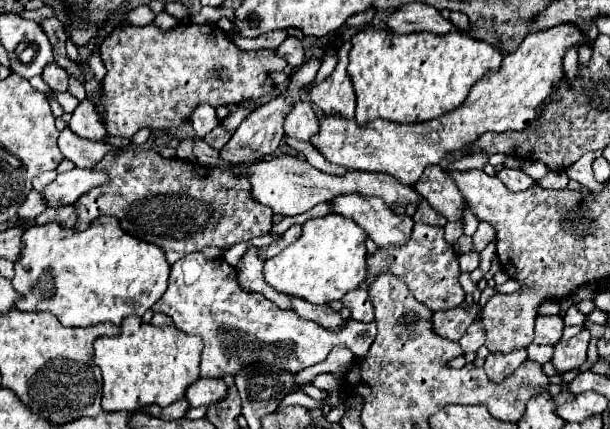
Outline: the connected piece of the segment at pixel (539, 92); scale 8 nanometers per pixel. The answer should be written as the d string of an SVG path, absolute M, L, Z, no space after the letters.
M559 24L551 30L533 32L515 52L503 58L499 72L489 72L487 78L479 80L465 102L455 110L415 124L375 120L367 126L357 126L355 120L345 122L345 118L339 116L325 116L319 120L319 134L315 136L313 146L331 164L349 170L395 174L395 178L413 186L427 166L439 164L445 156L469 148L481 134L525 130L537 120L539 112L551 102L551 94L565 78L563 58L567 50L581 46L589 46L589 42L575 24Z

